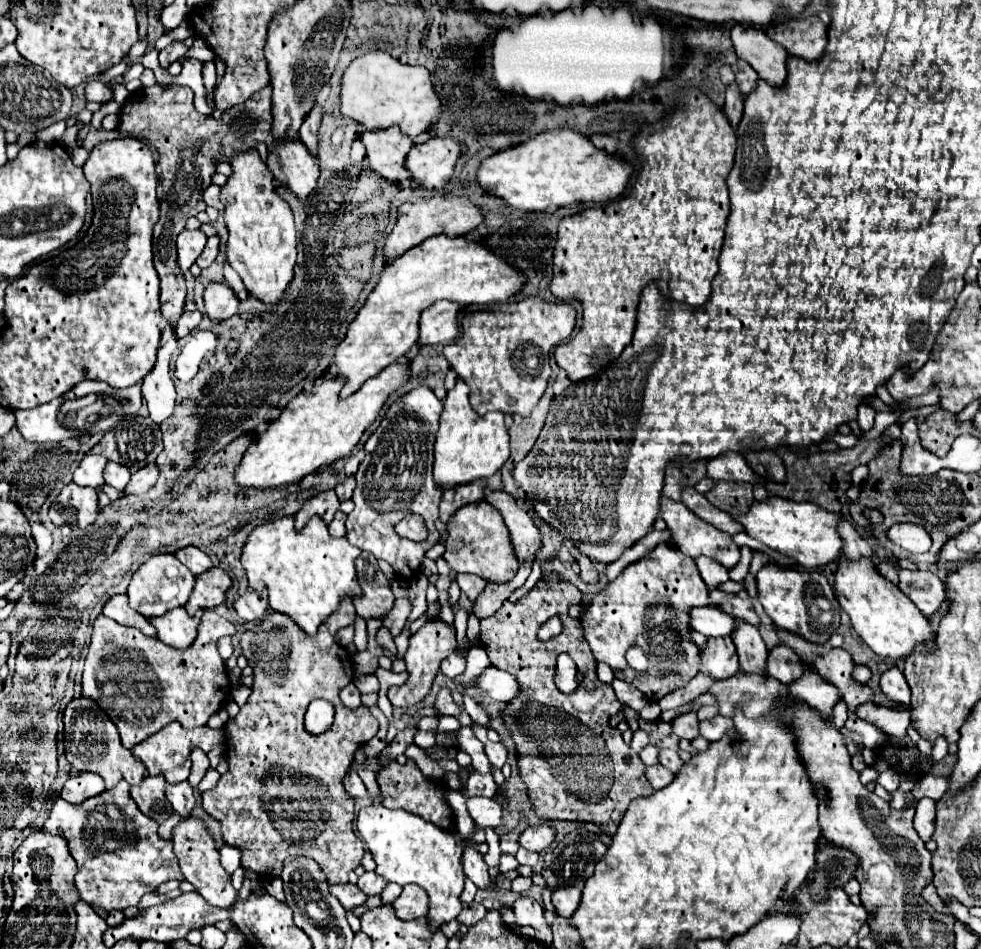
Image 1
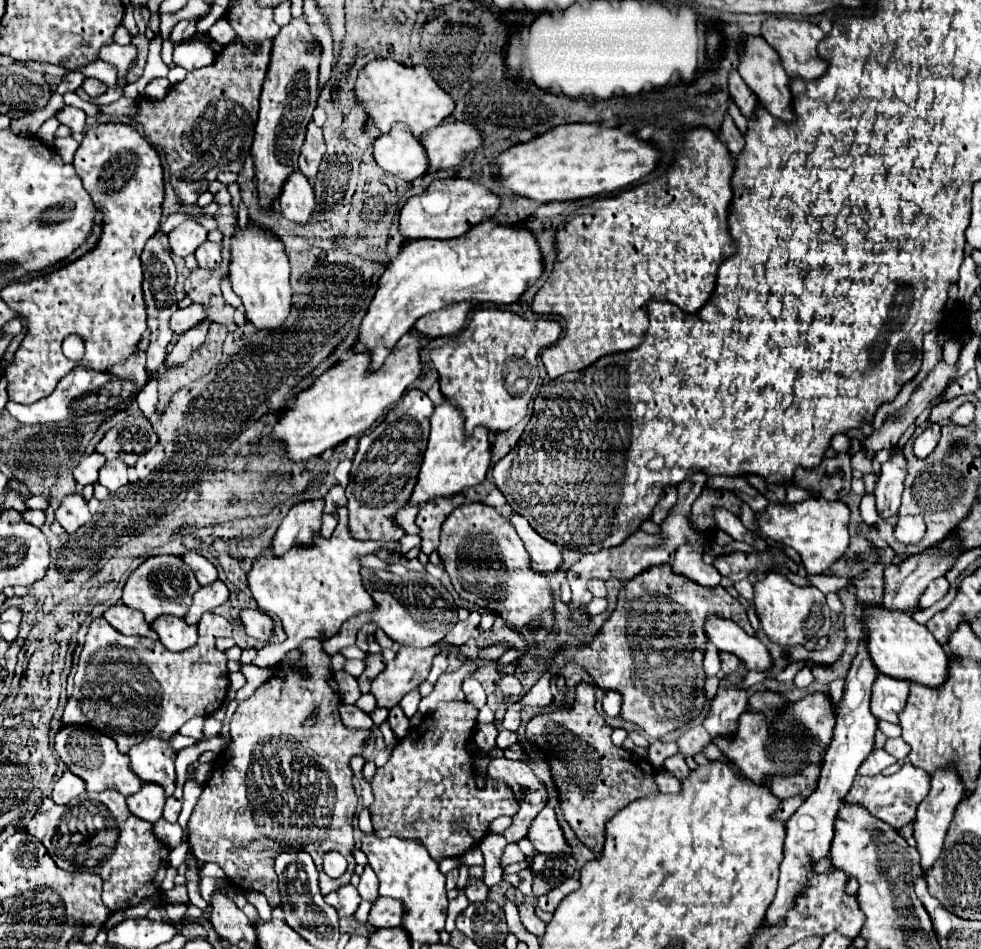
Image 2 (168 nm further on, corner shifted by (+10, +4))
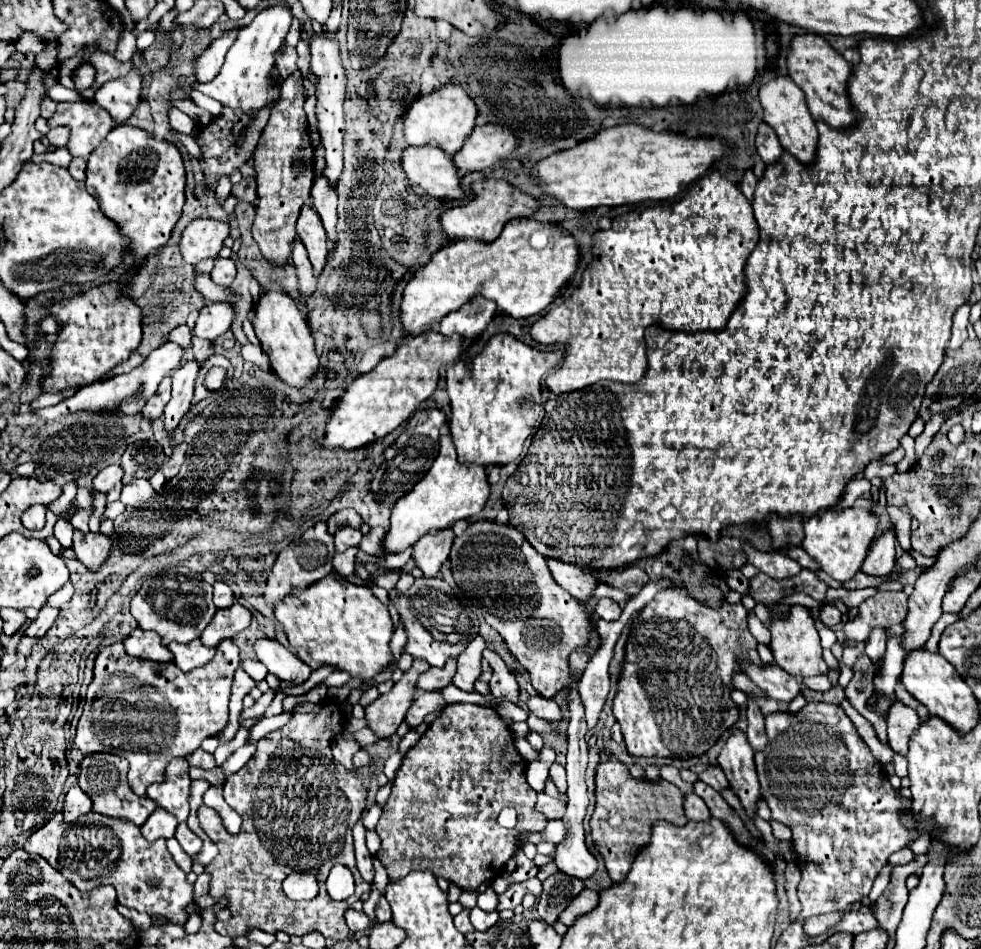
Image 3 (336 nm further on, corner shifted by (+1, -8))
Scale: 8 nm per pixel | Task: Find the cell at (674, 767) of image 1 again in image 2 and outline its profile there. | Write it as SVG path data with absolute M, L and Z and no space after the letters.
M676 753L676 755L668 757L668 759L664 761L664 769L666 769L668 773L672 773L674 777L678 777L678 779L686 779L686 777L690 775L690 769L688 769L688 765L684 763L684 755L682 755L682 753Z

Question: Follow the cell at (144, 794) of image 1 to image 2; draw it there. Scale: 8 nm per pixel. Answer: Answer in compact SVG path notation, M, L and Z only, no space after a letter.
M142 783L142 789L138 793L126 797L128 809L136 817L150 821L150 823L154 823L162 817L164 801L166 801L166 795L162 793L162 787L158 787L154 783Z

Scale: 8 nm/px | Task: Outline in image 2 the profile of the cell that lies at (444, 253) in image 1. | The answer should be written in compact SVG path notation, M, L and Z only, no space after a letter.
M484 221L456 239L414 239L402 245L378 281L370 309L362 317L356 345L370 353L368 371L380 369L396 341L406 335L416 319L454 301L510 305L540 277L542 255L536 239L526 229Z

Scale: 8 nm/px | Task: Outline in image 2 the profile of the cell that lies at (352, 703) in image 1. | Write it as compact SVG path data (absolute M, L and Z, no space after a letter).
M340 703L340 717L346 725L354 727L354 729L370 729L374 723L370 719L370 715L366 715L364 711L360 711L356 705L346 705L346 703Z

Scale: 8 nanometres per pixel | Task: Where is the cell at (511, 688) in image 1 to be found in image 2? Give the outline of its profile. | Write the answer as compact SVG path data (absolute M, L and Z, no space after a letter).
M500 675L496 679L496 687L504 693L504 695L520 695L522 685L514 675Z

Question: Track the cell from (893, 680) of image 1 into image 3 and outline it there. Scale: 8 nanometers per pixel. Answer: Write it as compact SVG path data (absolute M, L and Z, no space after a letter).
M897 701L889 709L887 727L889 727L889 745L891 745L891 749L899 755L907 755L911 733L919 727L917 713Z

